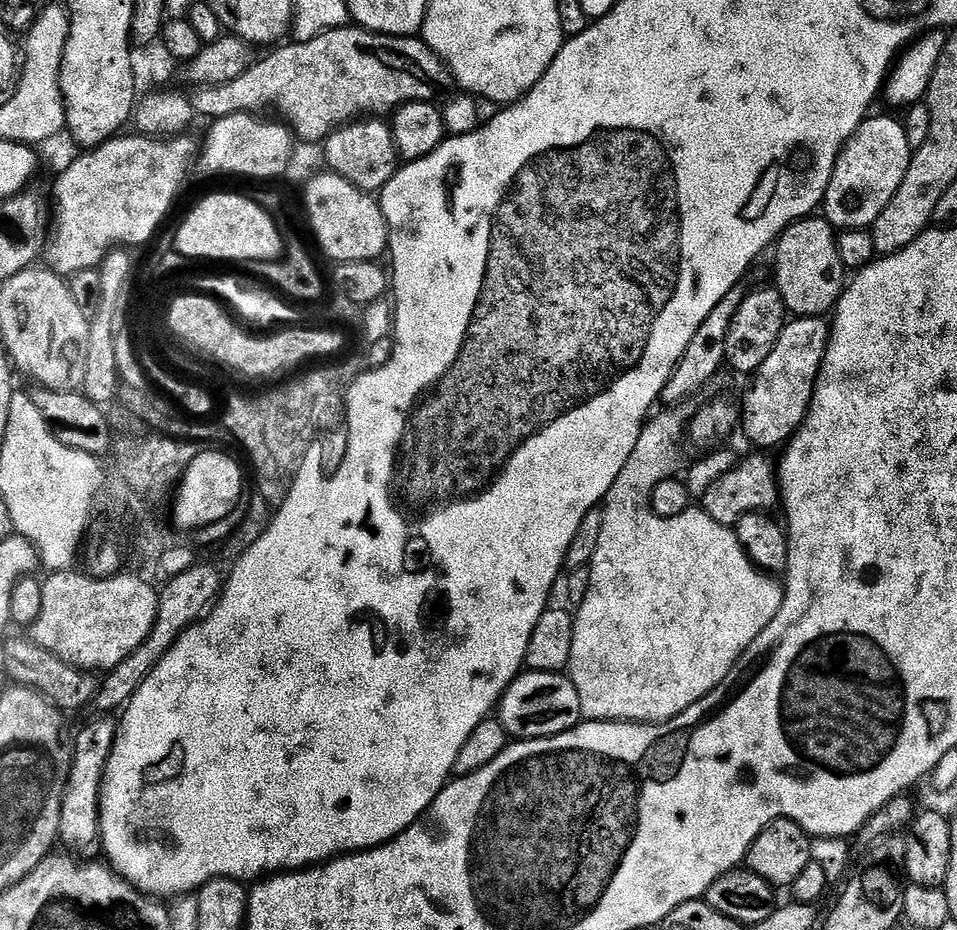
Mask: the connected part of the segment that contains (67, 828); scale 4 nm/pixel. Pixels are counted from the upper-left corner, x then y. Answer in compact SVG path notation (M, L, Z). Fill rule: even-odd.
M96 718L92 720L80 733L72 744L72 769L70 778L66 782L66 794L62 798L62 814L60 815L60 838L59 843L65 844L65 849L75 850L77 853L84 852L87 848L97 847L100 844L100 791L104 785L104 771L108 765L108 759L112 753L112 747L116 741L118 731L117 721L112 718Z

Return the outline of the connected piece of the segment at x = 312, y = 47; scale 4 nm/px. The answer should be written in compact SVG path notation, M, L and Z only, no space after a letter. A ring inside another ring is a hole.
M347 24L322 32L314 39L291 43L275 47L266 58L255 61L246 74L234 82L215 85L213 89L224 96L228 88L240 84L240 96L244 96L244 100L260 96L261 106L278 102L299 141L304 136L320 136L326 140L335 128L361 114L382 116L421 97L416 90L422 84L421 79L403 67L396 68L387 55L391 46L396 56L402 55L413 46L413 39L376 35L368 29ZM256 84L260 84L260 92L256 92Z

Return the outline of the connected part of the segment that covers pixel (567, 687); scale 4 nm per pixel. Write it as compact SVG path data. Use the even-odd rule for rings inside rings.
M531 671L513 680L498 705L498 719L509 737L517 741L545 740L548 736L569 732L581 723L578 690L574 690L571 679L560 672Z

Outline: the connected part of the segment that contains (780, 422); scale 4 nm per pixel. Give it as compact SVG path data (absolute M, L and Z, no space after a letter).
M801 316L787 321L787 331L792 332L812 332L812 352L800 352L800 344L796 340L782 338L774 346L770 358L762 362L762 366L754 373L756 380L752 384L752 389L744 396L744 408L742 404L742 432L752 444L757 444L760 448L772 448L775 444L783 445L796 435L800 424L806 418L808 407L812 405L812 391L816 388L816 373L822 366L824 355L828 349L830 339L830 328L823 319L815 316Z

